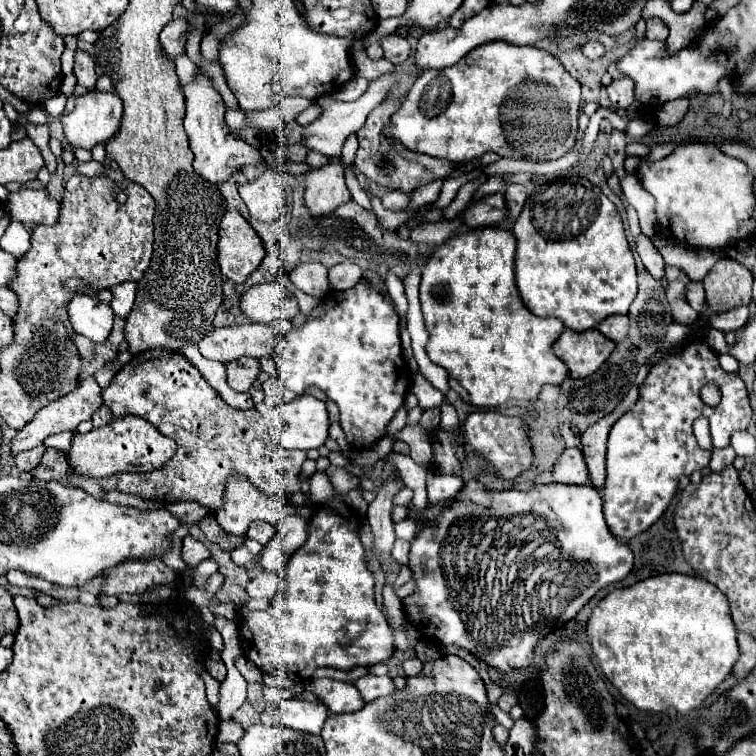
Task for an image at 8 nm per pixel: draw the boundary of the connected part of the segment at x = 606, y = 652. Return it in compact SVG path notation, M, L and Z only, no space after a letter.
M660 574L634 586L612 590L592 610L586 636L604 676L630 704L646 712L666 712L664 708L674 708L678 714L692 712L730 676L738 658L736 626L730 616L728 598L700 576Z

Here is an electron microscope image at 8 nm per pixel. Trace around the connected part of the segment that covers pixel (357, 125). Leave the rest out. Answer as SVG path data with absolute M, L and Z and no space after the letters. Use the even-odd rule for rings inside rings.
M392 72L392 74L384 74L384 76L376 78L376 80L370 80L366 92L364 92L356 102L338 102L338 100L332 100L330 96L318 98L318 102L324 106L324 114L322 114L318 120L314 120L312 124L308 124L308 126L290 124L290 126L288 126L288 134L286 134L286 142L288 142L288 144L302 142L306 148L318 150L318 152L326 154L328 158L340 156L346 138L348 138L350 134L356 134L356 132L364 126L368 114L394 90L396 84L398 84L398 76Z

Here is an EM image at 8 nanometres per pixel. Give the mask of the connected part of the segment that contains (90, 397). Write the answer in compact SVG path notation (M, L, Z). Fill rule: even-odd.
M88 376L88 378L80 380L78 386L76 386L72 392L68 392L68 394L64 394L62 398L58 398L58 400L50 402L48 406L44 406L44 408L36 414L36 418L34 418L32 422L28 422L28 424L16 434L16 438L12 440L12 454L20 454L20 452L24 452L24 450L30 450L32 446L42 444L48 436L52 436L52 434L56 434L56 432L64 432L64 430L72 430L72 432L74 432L76 426L78 426L80 422L84 422L84 420L90 420L92 414L94 414L100 406L102 406L102 388L100 388L98 382L94 380L94 376Z

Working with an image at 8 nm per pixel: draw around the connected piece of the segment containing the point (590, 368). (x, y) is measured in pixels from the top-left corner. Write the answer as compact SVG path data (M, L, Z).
M566 328L554 342L554 352L568 366L572 378L586 378L604 364L614 346L616 344L604 338L596 328L584 332Z

